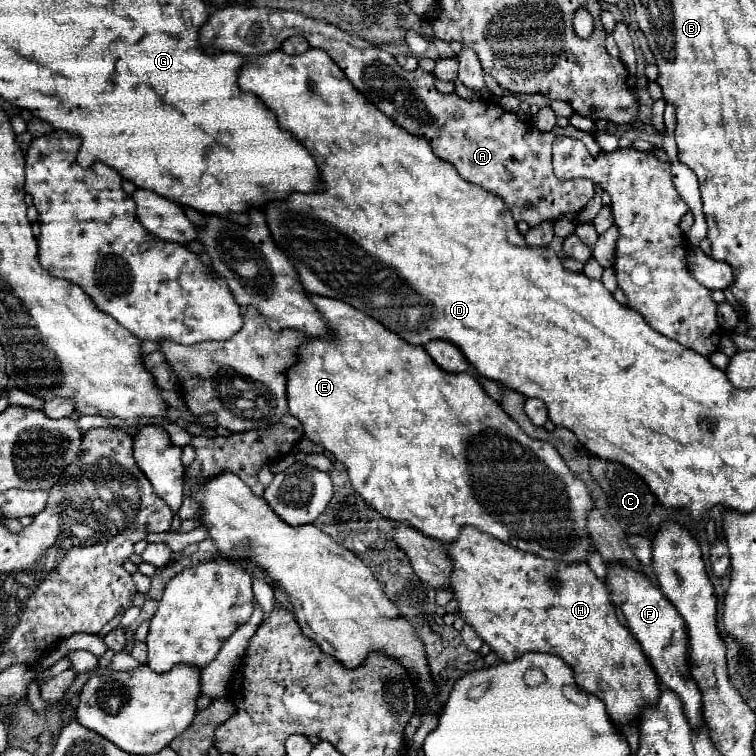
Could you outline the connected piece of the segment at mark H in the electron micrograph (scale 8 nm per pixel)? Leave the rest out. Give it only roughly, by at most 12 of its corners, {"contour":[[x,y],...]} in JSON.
{"contour":[[476,527],[444,543],[500,661],[564,659],[624,727],[660,695],[588,563]]}

